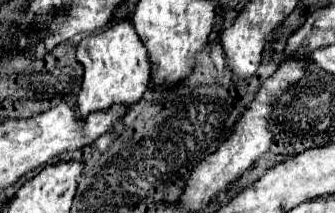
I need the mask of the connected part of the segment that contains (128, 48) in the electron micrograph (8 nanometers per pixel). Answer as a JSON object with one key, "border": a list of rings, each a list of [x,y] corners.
{"border":[[[122,21],[98,35],[90,35],[80,41],[76,59],[84,65],[82,89],[78,93],[78,111],[82,119],[96,111],[108,111],[116,103],[130,107],[138,103],[150,83],[150,61],[148,51],[142,47],[130,21]]]}

